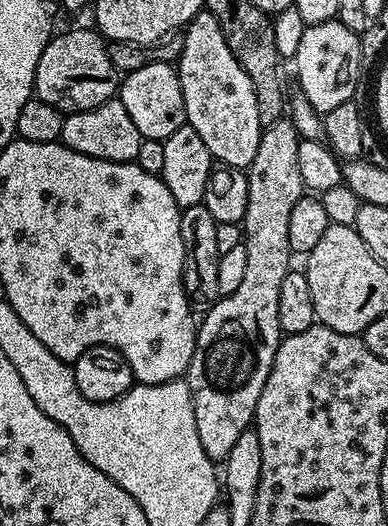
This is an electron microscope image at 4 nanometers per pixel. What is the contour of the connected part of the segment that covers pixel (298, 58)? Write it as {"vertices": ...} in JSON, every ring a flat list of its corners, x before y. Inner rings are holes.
{"vertices":[[338,18,306,26,295,56,297,83,301,86,298,87,300,94,311,101,317,111,330,111,335,105,343,105,354,98,361,79,361,39,358,32,347,29]]}

